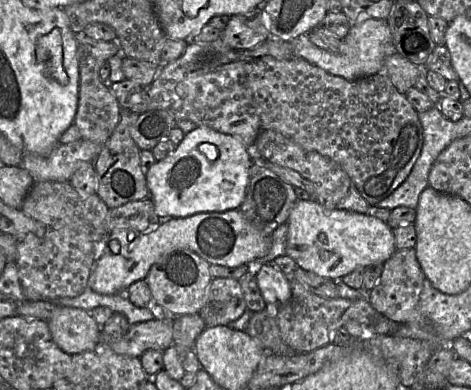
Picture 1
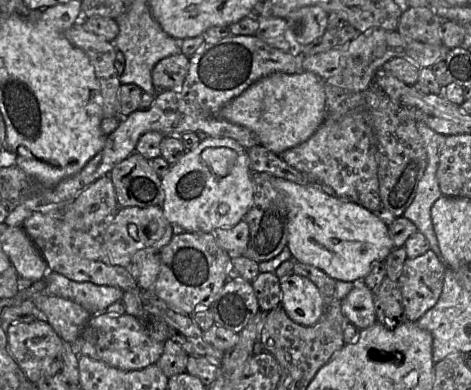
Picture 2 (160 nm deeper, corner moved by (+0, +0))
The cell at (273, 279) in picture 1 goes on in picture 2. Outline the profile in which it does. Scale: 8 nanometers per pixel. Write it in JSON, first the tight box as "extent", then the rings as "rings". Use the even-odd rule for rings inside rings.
{"extent":[280,274,329,326],"rings":[[[297,274],[280,279],[281,304],[296,323],[313,326],[325,315],[329,300],[308,278]]]}

